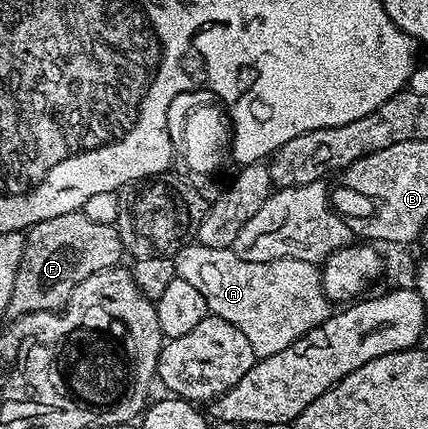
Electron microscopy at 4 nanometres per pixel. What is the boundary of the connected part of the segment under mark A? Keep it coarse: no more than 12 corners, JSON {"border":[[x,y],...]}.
{"border":[[190,243],[172,256],[254,358],[331,312],[321,269]]}

